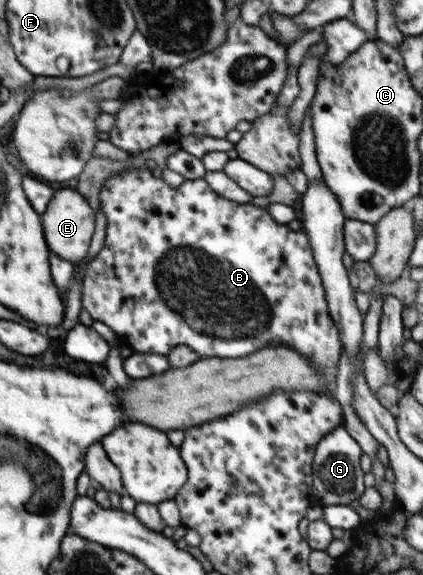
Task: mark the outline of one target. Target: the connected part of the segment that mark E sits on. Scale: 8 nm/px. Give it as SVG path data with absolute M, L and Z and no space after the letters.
M60 189L52 196L41 215L44 238L52 254L72 264L80 264L86 257L95 230L95 214L82 194L76 189Z

